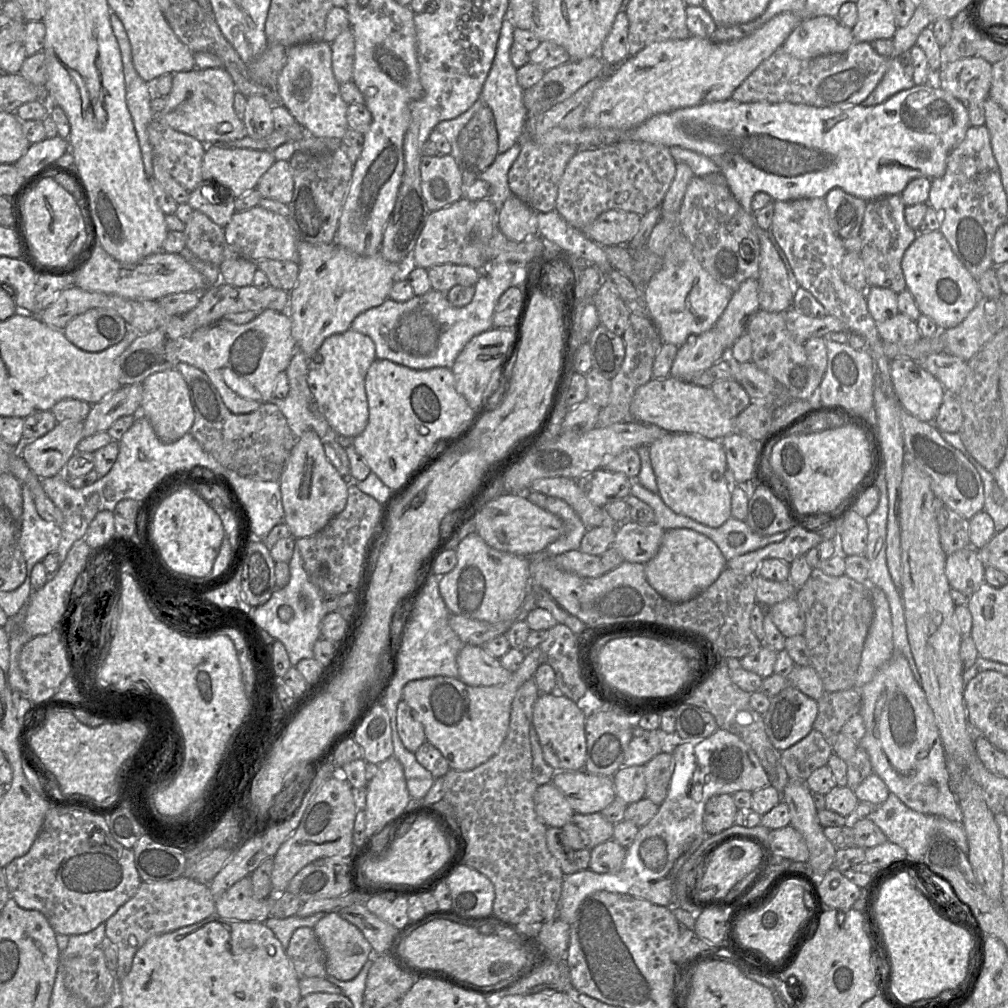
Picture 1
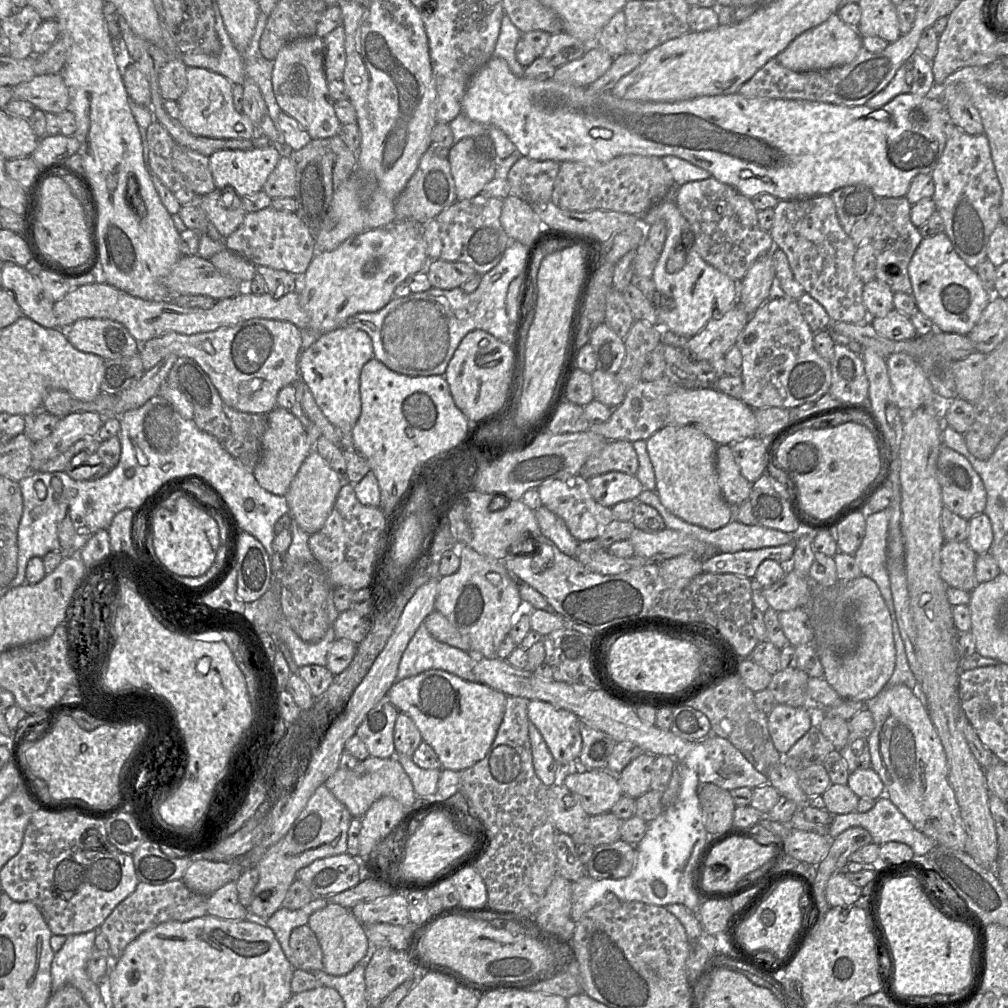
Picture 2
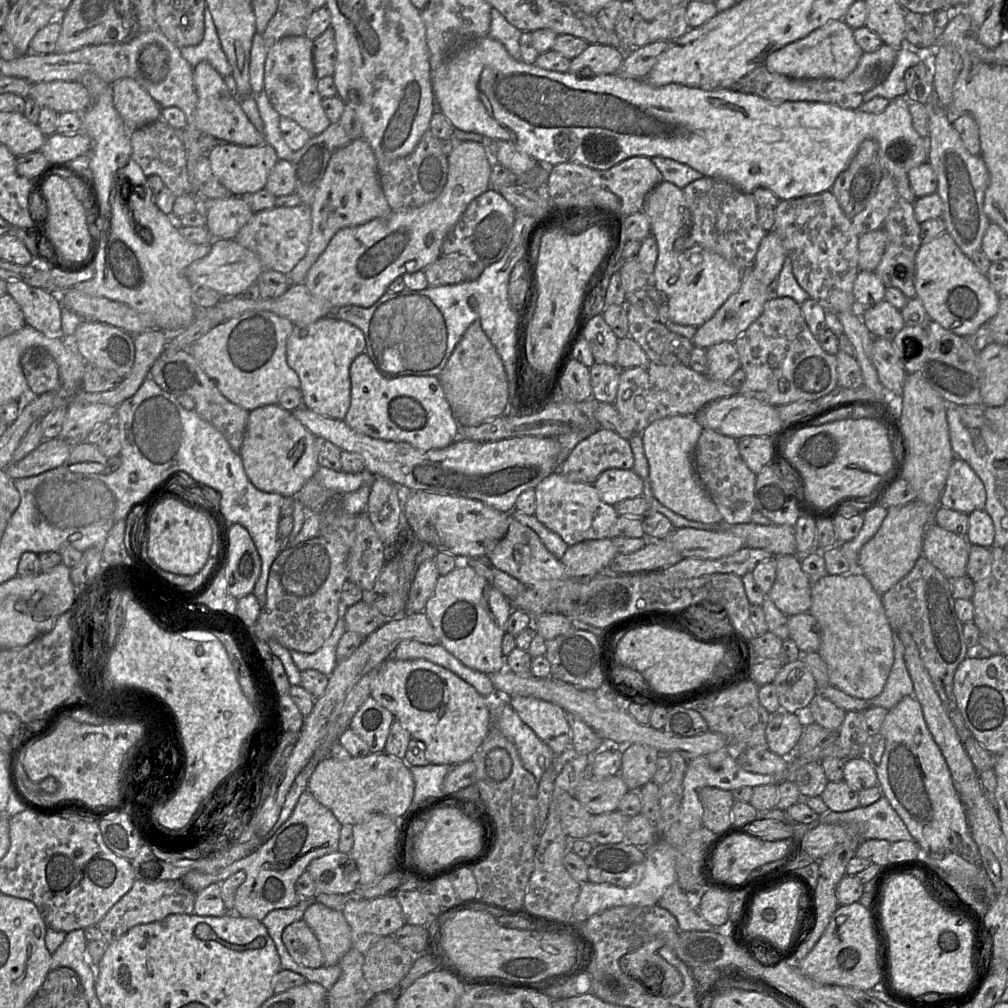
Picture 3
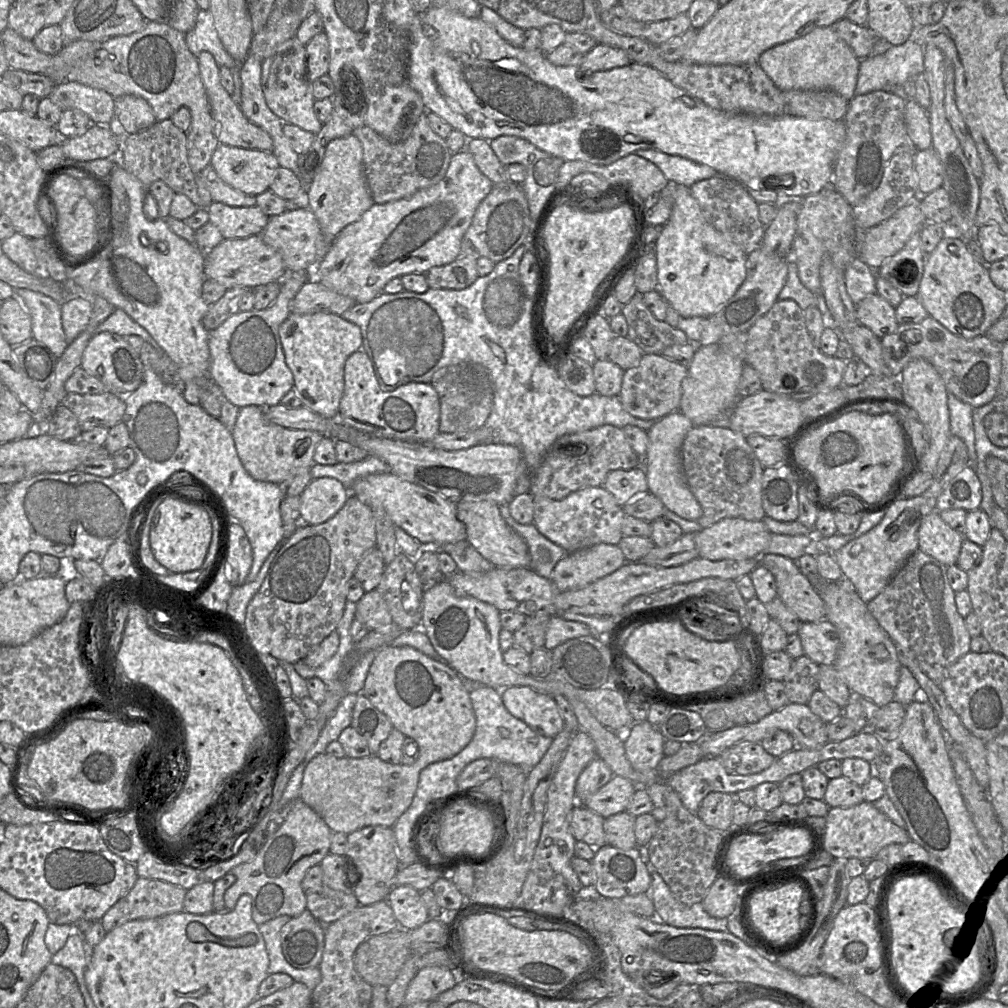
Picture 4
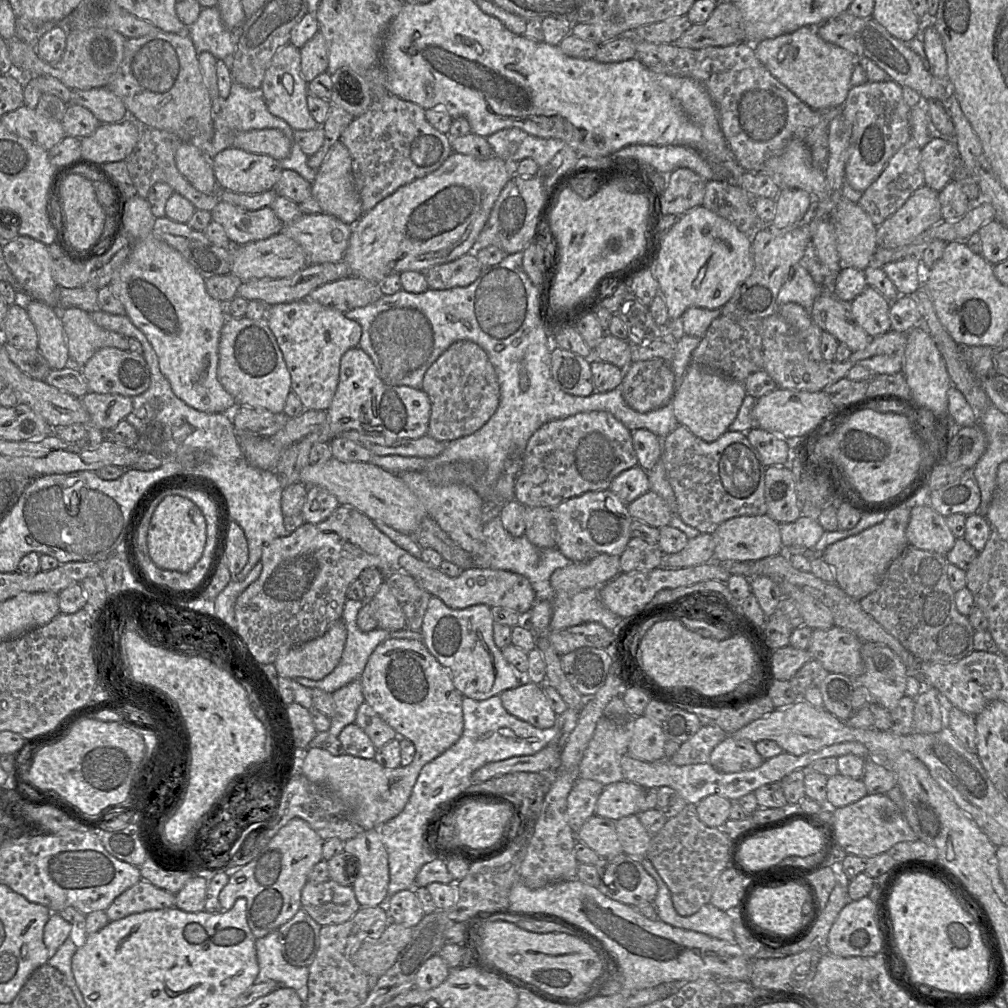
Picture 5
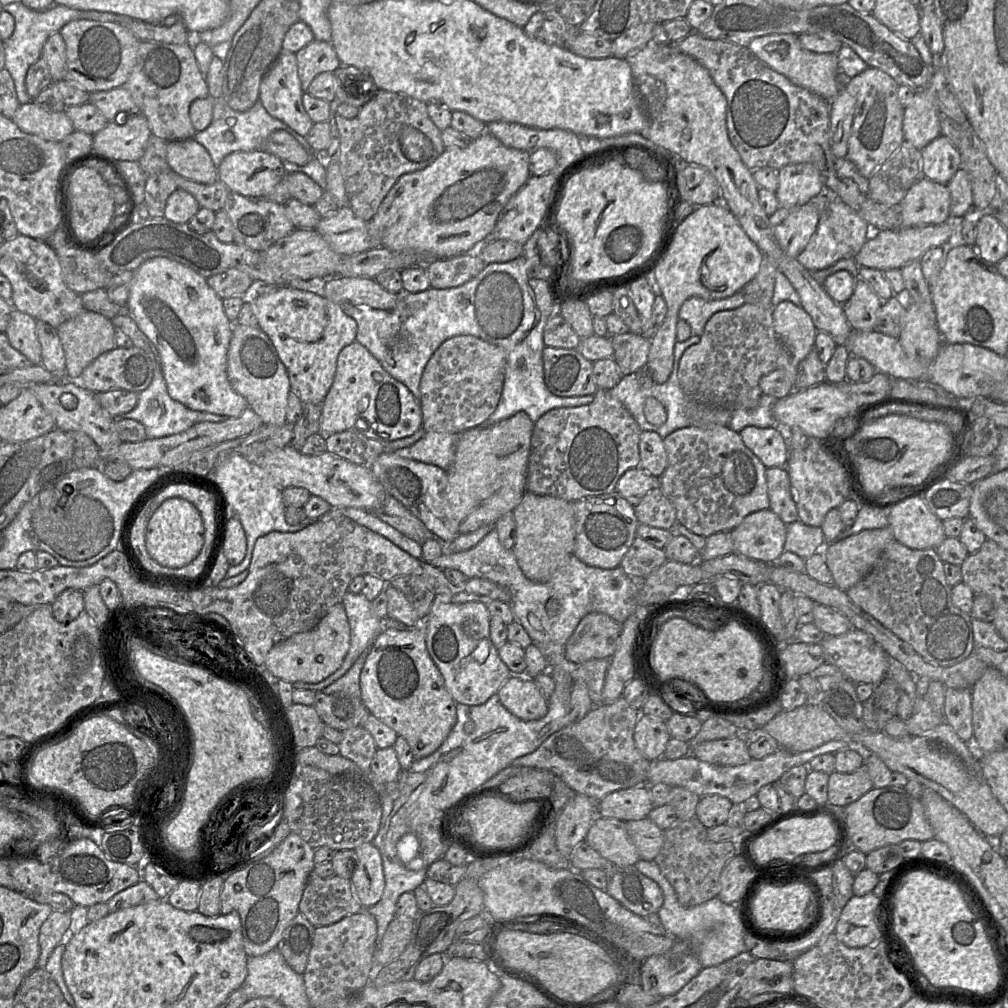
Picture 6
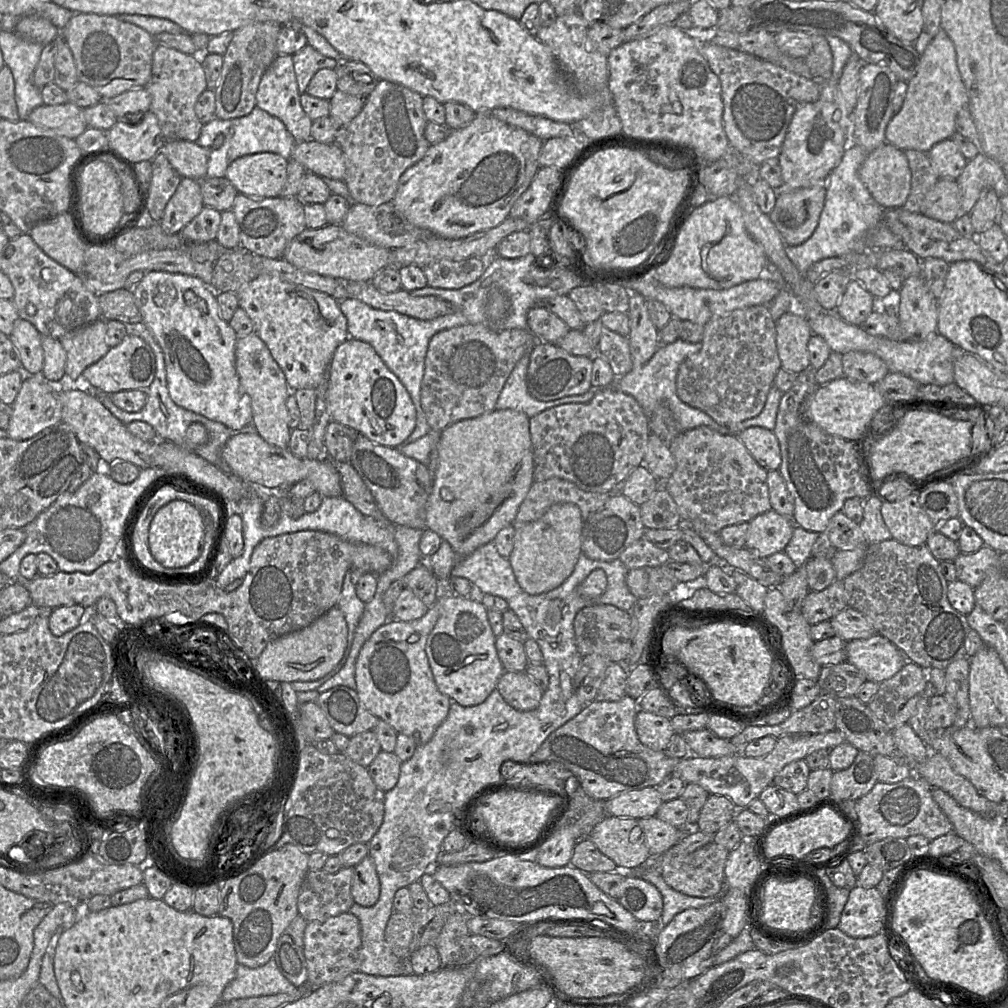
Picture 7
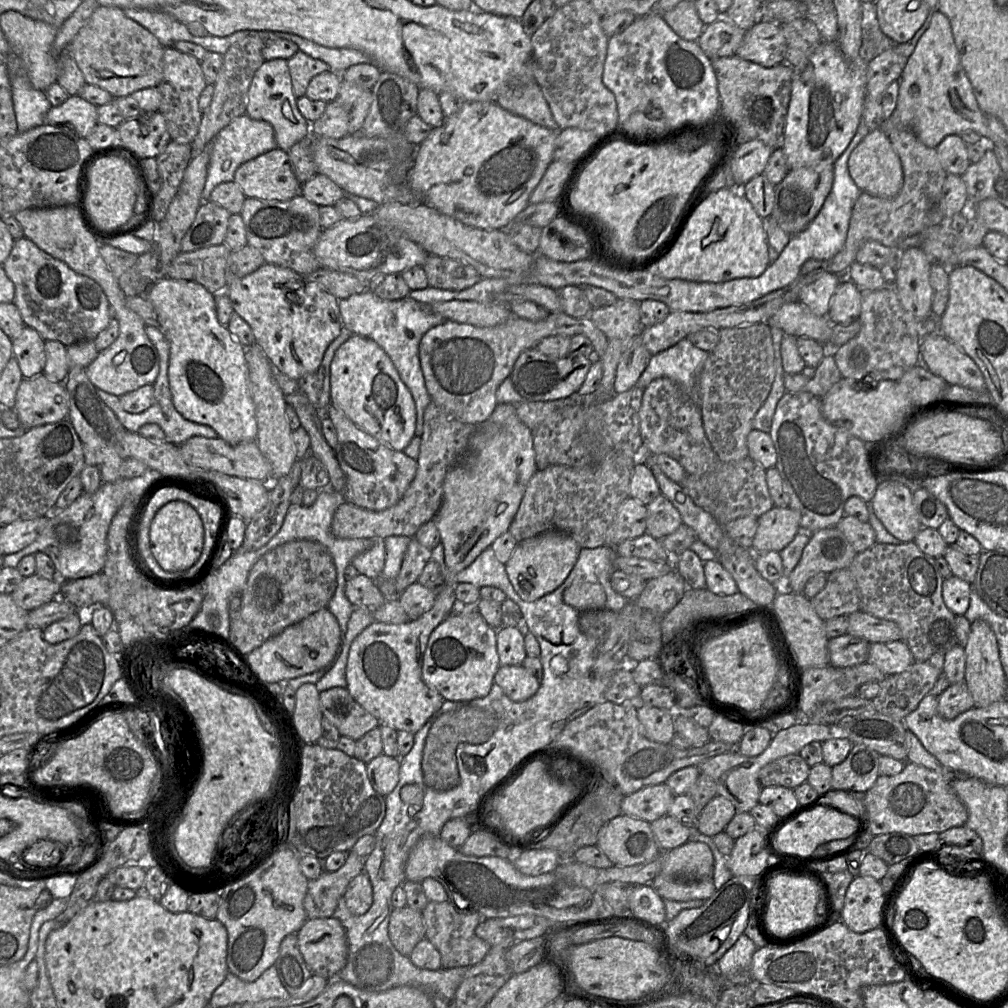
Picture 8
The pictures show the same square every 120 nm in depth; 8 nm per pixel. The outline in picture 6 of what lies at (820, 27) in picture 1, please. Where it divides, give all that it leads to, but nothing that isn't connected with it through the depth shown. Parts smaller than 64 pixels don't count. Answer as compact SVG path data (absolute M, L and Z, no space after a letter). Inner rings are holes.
M770 34L754 38L749 50L764 64L787 77L793 84L803 87L830 102L841 88L837 83L838 58L836 54L817 54L802 48L799 35Z

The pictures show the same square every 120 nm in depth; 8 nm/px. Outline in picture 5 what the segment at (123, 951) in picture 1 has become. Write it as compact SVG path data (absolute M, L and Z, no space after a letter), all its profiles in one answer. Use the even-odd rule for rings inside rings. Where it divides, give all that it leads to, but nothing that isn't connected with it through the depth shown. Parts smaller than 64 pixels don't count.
M141 879L114 899L105 911L109 921L130 914L175 907L175 894Z

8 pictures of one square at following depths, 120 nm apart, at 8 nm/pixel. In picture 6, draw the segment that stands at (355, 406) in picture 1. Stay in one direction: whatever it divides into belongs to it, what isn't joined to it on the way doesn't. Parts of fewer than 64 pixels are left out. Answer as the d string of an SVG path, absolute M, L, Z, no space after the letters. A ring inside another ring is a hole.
M256 286L250 298L256 310L258 327L270 338L287 370L290 391L302 402L321 405L333 383L339 352L355 341L356 321L344 313L341 305L324 297L318 288L301 290L290 286Z

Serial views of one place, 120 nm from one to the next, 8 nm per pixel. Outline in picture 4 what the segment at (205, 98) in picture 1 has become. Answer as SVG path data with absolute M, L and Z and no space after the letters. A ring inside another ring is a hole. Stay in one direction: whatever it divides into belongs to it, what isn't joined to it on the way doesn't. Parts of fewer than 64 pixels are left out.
M203 51L198 56L200 75L209 99L211 114L214 121L214 132L220 144L245 149L273 152L273 140L261 127L249 121L221 83L219 65L213 55Z

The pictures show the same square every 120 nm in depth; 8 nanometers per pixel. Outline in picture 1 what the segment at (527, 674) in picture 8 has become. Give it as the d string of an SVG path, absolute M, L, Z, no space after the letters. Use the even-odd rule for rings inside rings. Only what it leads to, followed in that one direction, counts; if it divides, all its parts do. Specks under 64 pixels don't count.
M553 691L540 693L534 703L532 724L534 725L545 761L556 771L584 770L586 760L586 715L576 702Z

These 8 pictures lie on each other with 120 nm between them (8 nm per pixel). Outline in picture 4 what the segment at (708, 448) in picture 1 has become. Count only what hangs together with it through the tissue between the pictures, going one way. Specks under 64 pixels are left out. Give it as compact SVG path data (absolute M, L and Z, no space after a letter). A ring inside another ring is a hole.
M679 410L657 419L647 430L648 448L644 456L644 470L650 493L681 518L697 521L703 511L686 482L681 460L681 447L692 427L694 427L692 421Z

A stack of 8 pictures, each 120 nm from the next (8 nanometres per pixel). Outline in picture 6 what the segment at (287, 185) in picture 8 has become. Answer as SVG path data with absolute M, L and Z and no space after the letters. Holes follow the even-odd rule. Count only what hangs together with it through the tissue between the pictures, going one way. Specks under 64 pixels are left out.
M265 150L233 152L217 168L218 179L232 193L264 198L286 176L283 160Z

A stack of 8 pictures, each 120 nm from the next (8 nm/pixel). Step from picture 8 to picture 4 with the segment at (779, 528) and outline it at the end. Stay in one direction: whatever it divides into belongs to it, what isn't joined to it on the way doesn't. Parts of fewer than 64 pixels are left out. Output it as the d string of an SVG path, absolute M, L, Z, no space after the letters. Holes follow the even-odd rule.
M724 518L697 533L688 534L694 534L699 557L711 561L759 558L766 553L772 535L762 520L750 521L742 518Z

